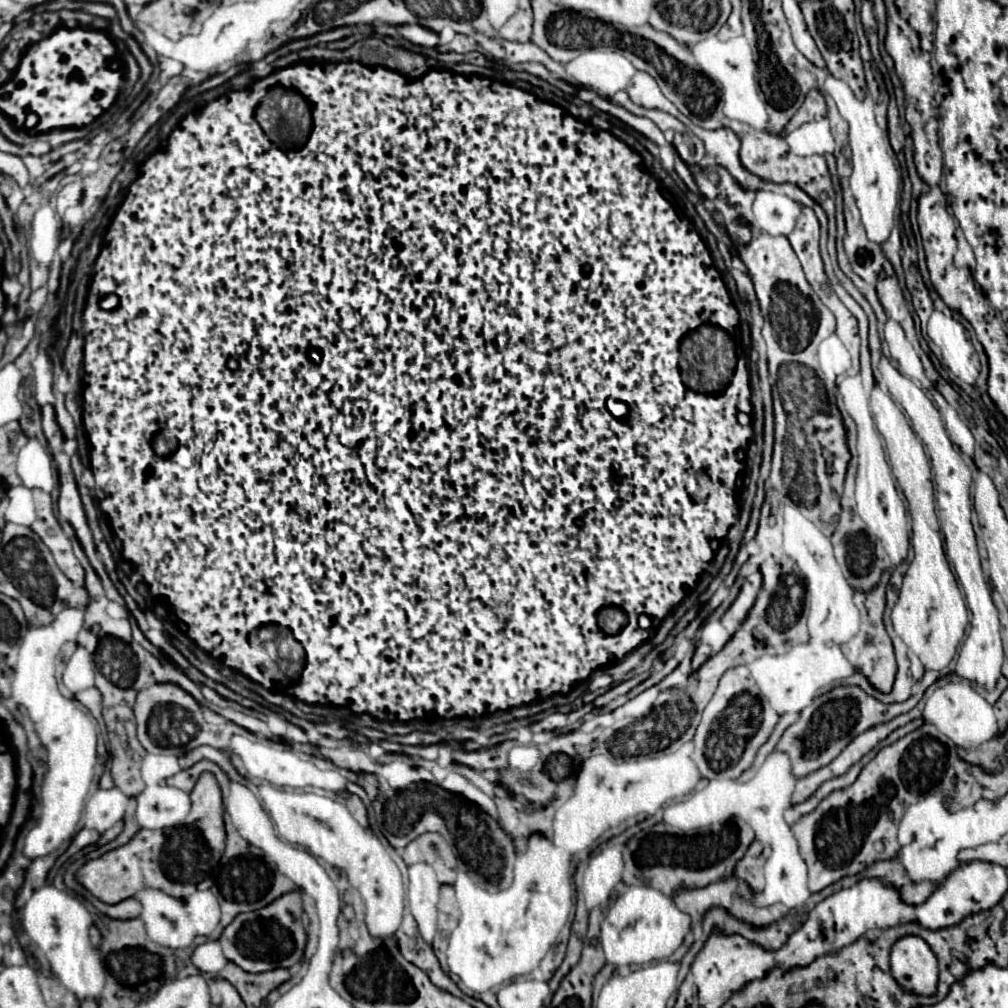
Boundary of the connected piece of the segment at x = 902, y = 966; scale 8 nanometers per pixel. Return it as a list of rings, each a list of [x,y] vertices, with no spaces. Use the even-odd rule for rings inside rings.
[[[903,936],[893,944],[891,974],[905,990],[925,996],[937,990],[937,958],[923,938]]]

